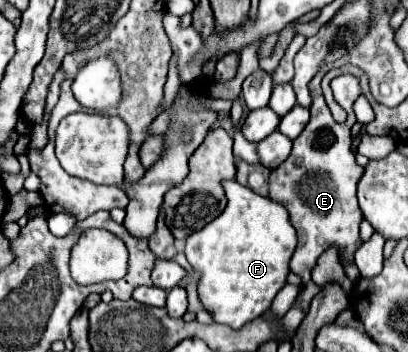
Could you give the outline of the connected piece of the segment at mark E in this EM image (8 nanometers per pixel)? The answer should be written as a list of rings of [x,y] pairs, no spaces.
[[[319,71],[319,75],[315,75],[315,79],[311,79],[309,83],[309,91],[313,97],[309,123],[303,133],[293,141],[293,151],[289,159],[269,175],[269,199],[281,203],[289,211],[289,221],[297,231],[299,241],[291,257],[291,271],[303,281],[297,303],[305,313],[309,311],[311,299],[321,291],[321,287],[315,285],[311,279],[311,269],[315,267],[319,255],[335,245],[341,263],[351,263],[353,253],[361,247],[359,223],[363,221],[363,213],[357,205],[355,189],[365,169],[355,161],[355,153],[351,151],[351,127],[357,121],[353,113],[353,101],[359,97],[359,89],[353,89],[353,85],[347,83],[347,75],[337,77],[331,83],[335,99],[347,111],[347,119],[343,123],[337,123],[329,113],[329,107],[321,93],[321,79],[325,73],[327,71]]]

